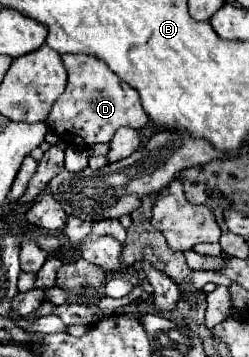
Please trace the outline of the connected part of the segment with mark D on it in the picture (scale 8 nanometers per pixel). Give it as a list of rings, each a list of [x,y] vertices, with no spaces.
[[[63,55],[61,57],[69,81],[65,93],[55,101],[47,125],[61,137],[63,143],[89,149],[93,143],[107,143],[121,125],[145,127],[149,117],[141,107],[141,97],[123,79],[119,79],[105,61],[91,55]]]

